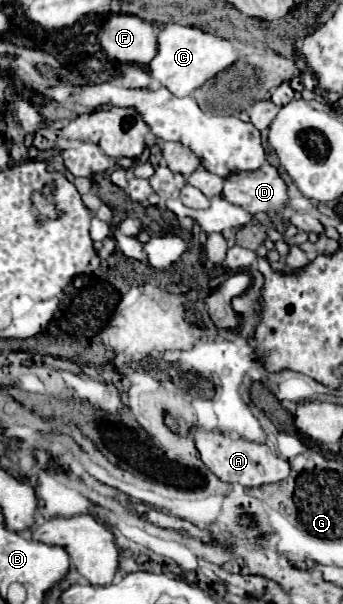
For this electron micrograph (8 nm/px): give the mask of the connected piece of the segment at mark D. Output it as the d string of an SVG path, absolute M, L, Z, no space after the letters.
M264 163L256 171L240 171L226 177L222 197L252 215L276 213L288 205L288 185L276 167Z

